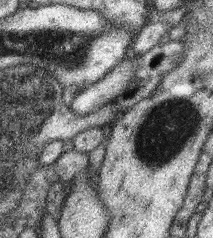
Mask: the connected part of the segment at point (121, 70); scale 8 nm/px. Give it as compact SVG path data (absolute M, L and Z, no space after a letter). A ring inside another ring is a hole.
M129 55L117 63L102 79L77 89L69 103L72 113L88 115L104 107L118 92L122 91L122 88L125 88L134 68L132 55Z

